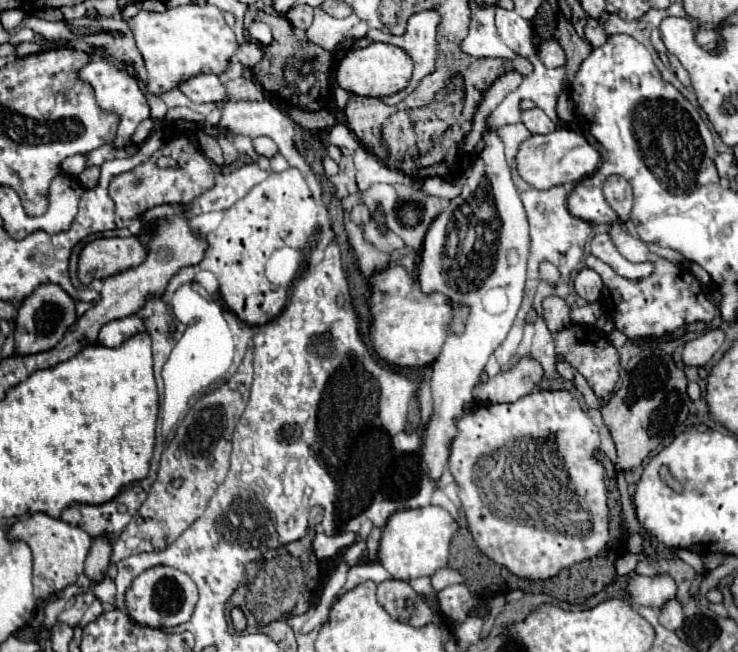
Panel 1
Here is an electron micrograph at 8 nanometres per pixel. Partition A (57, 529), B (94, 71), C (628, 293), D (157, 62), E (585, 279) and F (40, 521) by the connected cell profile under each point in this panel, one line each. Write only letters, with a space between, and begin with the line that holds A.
A F
B
C
D
E

